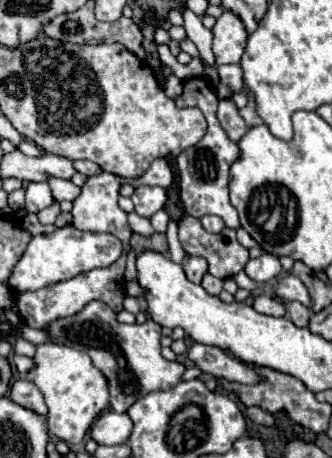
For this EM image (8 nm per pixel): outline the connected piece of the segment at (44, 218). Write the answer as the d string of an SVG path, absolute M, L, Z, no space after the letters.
M55 202L51 208L45 208L45 210L41 210L39 214L37 214L37 218L39 218L39 222L41 224L55 224L55 218L57 218L57 214L59 214L61 210L59 210L59 204Z

